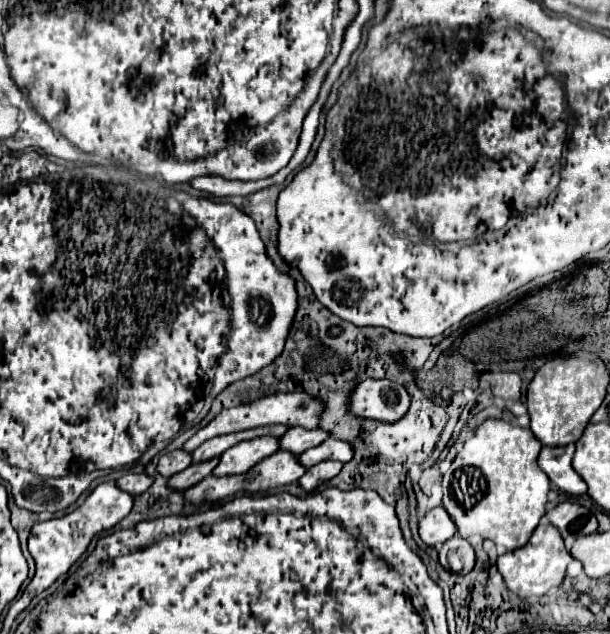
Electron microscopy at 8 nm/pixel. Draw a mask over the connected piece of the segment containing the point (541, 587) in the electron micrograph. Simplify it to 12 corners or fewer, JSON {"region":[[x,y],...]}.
{"region":[[556,527],[498,557],[518,597],[546,595],[572,561]]}

